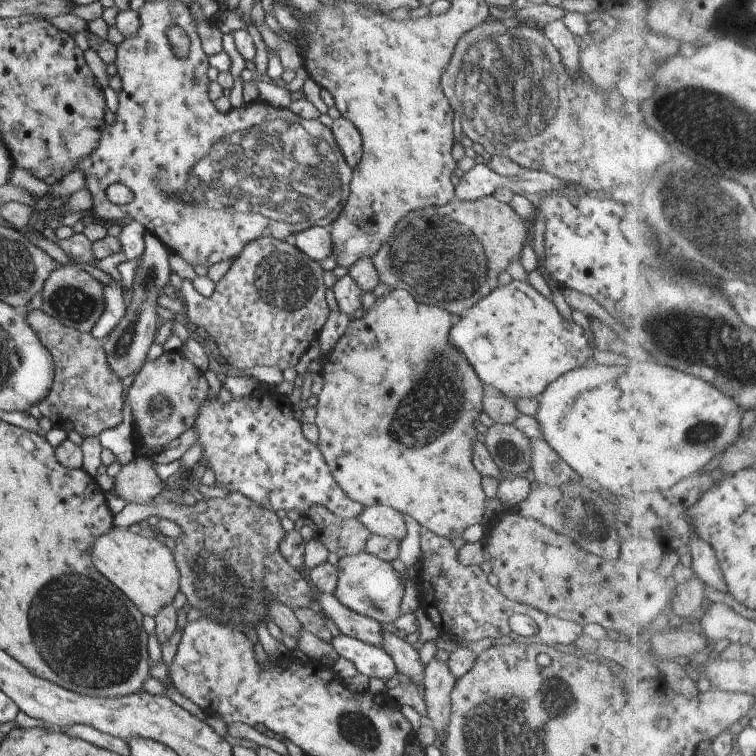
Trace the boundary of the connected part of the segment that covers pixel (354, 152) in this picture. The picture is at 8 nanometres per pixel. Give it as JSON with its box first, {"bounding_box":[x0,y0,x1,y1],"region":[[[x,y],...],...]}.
{"bounding_box":[330,117,361,169],"region":[[[339,117],[333,120],[330,132],[345,164],[353,169],[361,158],[361,138],[359,138],[357,128],[351,122]]]}

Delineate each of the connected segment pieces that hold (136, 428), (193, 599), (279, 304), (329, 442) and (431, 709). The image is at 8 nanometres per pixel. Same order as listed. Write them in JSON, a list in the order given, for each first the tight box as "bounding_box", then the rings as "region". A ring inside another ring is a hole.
[{"bounding_box":[127,350,208,457],"region":[[[179,350],[163,352],[155,360],[146,359],[143,366],[139,368],[135,380],[131,382],[129,390],[127,390],[127,402],[131,408],[133,440],[135,440],[137,448],[140,446],[149,448],[149,452],[142,456],[151,457],[154,453],[162,452],[164,450],[162,447],[165,444],[169,444],[171,440],[175,440],[185,430],[188,430],[191,424],[195,422],[197,408],[208,391],[203,373],[186,360]]]},{"bounding_box":[143,492,312,632],"region":[[[228,492],[225,498],[204,498],[193,506],[166,502],[159,504],[157,508],[154,504],[147,507],[149,508],[143,510],[145,519],[155,515],[159,519],[171,520],[177,522],[177,526],[181,526],[181,536],[174,539],[175,550],[172,554],[179,576],[179,591],[185,595],[185,600],[192,608],[197,608],[201,612],[201,616],[207,616],[215,622],[245,632],[244,624],[253,626],[259,624],[260,619],[265,623],[268,621],[263,604],[265,594],[277,598],[291,609],[307,607],[312,601],[312,592],[305,578],[295,568],[289,566],[277,550],[277,544],[281,542],[285,532],[276,513],[259,508],[257,504],[247,499],[247,496],[241,496],[239,492]]]},{"bounding_box":[178,236,329,373],"region":[[[270,236],[251,240],[235,256],[231,266],[219,281],[209,298],[200,296],[188,280],[182,280],[178,295],[185,305],[182,312],[189,322],[203,328],[216,342],[222,358],[237,370],[249,370],[254,366],[273,366],[281,373],[295,366],[300,357],[317,339],[323,324],[329,317],[322,284],[322,269],[317,262],[305,257],[289,241],[276,240]]]},{"bounding_box":[314,286,487,541],"region":[[[404,286],[387,290],[374,304],[364,312],[363,316],[349,321],[345,332],[330,353],[325,355],[325,361],[320,370],[323,386],[316,397],[314,424],[319,430],[319,439],[316,446],[335,483],[346,496],[361,506],[382,505],[414,519],[422,529],[445,538],[449,541],[461,537],[461,534],[472,525],[480,524],[483,519],[483,510],[487,501],[481,488],[481,476],[471,464],[471,446],[476,440],[476,430],[473,422],[477,414],[481,414],[481,398],[485,385],[479,382],[467,360],[463,360],[461,352],[455,352],[447,340],[447,332],[453,324],[454,318],[443,308],[429,306],[415,302]]]},{"bounding_box":[422,658,457,734],"region":[[[433,658],[423,670],[422,699],[425,704],[425,720],[431,725],[435,734],[446,730],[450,714],[450,693],[457,679],[451,675],[447,666]]]}]

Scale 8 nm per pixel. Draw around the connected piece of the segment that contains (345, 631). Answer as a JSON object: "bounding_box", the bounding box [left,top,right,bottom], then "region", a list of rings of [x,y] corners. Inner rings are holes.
{"bounding_box":[315,591,383,647],"region":[[[318,591],[315,594],[315,601],[321,608],[321,612],[335,624],[341,634],[379,647],[383,634],[381,634],[382,629],[377,622],[345,608],[333,594],[327,594],[327,592],[323,594]]]}

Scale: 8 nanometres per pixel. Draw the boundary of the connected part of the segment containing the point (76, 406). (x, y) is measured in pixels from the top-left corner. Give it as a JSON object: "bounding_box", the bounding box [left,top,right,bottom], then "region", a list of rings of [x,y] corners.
{"bounding_box":[19,308,123,437],"region":[[[39,308],[19,311],[41,345],[49,352],[53,364],[51,388],[47,396],[36,405],[41,415],[48,418],[53,427],[60,427],[66,434],[75,431],[86,437],[97,437],[103,430],[119,426],[123,393],[119,378],[109,371],[101,344],[91,334],[62,326]]]}

